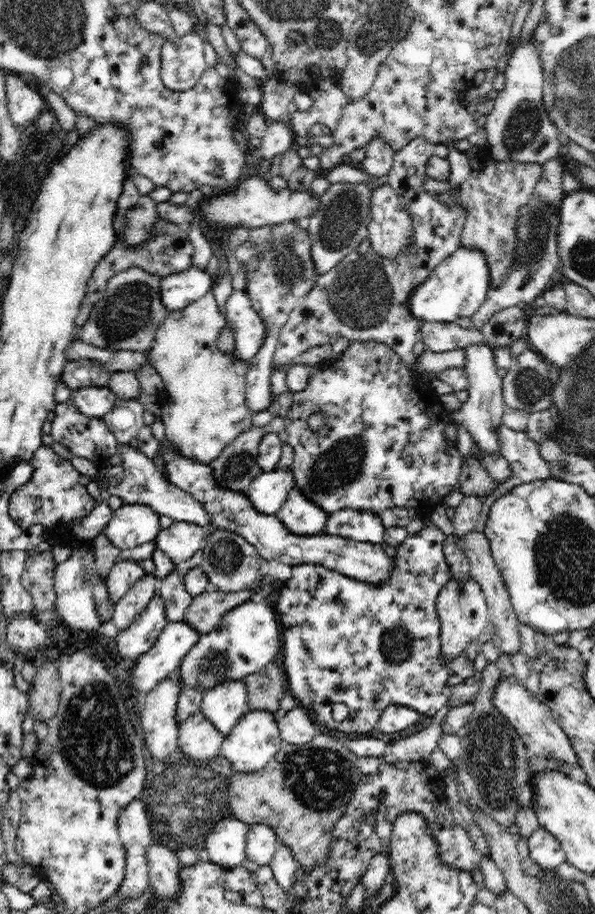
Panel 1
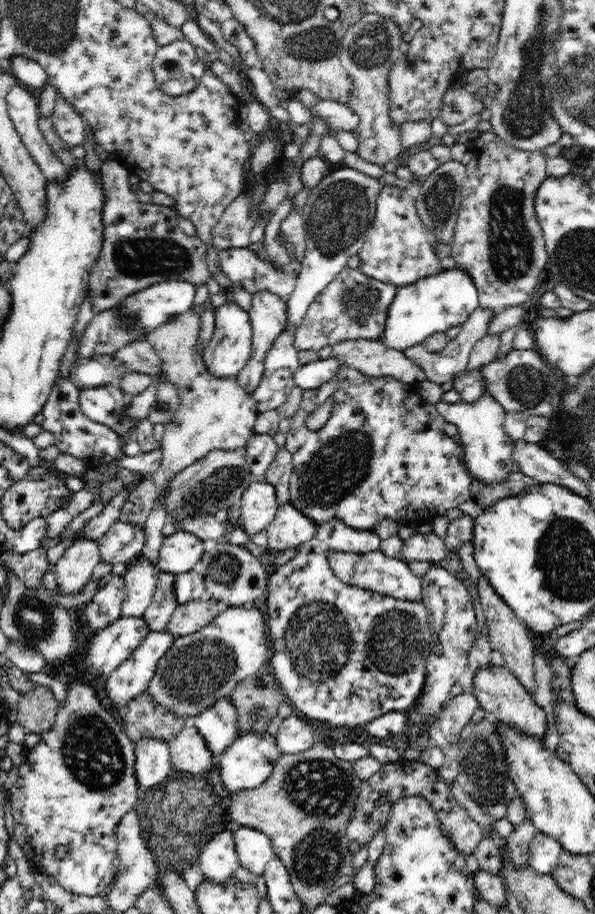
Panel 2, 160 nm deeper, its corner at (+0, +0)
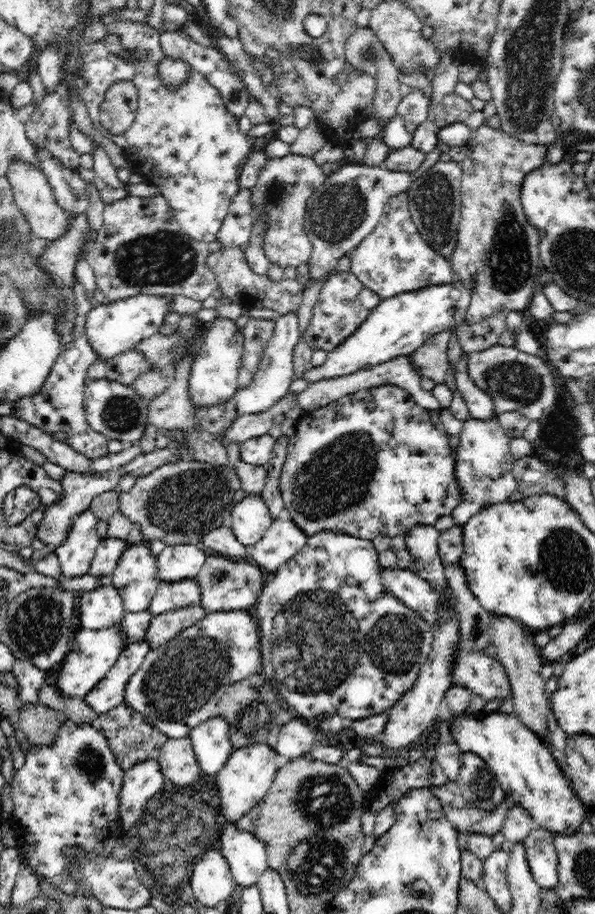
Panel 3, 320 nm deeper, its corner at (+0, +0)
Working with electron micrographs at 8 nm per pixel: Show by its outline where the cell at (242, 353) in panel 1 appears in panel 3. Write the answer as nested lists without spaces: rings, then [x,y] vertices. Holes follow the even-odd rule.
[[[220,317],[214,321],[207,333],[201,337],[202,342],[198,346],[198,352],[195,355],[191,372],[188,374],[188,399],[195,409],[218,406],[224,404],[227,400],[233,398],[238,388],[238,374],[241,372],[241,356],[242,344],[244,344],[244,337],[242,332],[236,326],[236,321]]]

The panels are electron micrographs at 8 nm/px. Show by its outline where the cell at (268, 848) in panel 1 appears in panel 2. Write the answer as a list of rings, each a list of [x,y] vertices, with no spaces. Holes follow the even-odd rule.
[[[240,827],[232,831],[232,835],[235,838],[235,852],[240,866],[256,877],[262,875],[265,866],[275,857],[268,835],[252,827]]]

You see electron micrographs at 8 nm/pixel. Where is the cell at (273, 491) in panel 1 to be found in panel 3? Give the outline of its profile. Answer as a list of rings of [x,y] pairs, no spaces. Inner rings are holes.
[[[248,495],[234,504],[227,525],[232,533],[244,545],[256,544],[270,528],[272,517],[266,503],[258,495]]]

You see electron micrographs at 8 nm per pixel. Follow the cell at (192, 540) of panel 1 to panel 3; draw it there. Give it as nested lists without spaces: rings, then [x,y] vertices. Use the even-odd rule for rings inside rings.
[[[192,545],[167,546],[157,556],[158,578],[164,582],[195,579],[208,553]]]

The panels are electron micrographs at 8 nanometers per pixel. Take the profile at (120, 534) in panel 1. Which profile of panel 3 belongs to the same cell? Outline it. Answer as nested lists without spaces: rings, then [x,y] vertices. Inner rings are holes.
[[[103,538],[96,549],[87,574],[96,577],[96,579],[110,577],[116,569],[122,552],[128,548],[128,545],[120,539]]]

